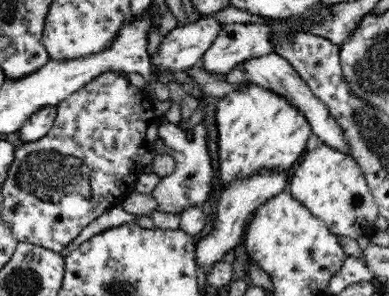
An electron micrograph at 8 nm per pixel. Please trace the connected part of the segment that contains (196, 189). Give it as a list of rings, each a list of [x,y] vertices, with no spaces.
[[[161,118],[159,124],[159,138],[165,144],[165,152],[174,157],[175,169],[172,174],[161,177],[151,195],[156,199],[157,210],[180,214],[188,206],[202,208],[214,193],[214,178],[217,178],[216,168],[212,164],[212,156],[208,150],[208,130],[199,125],[190,129],[182,129],[179,125]]]

